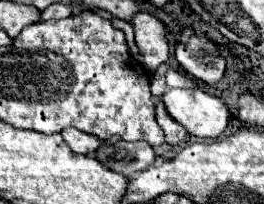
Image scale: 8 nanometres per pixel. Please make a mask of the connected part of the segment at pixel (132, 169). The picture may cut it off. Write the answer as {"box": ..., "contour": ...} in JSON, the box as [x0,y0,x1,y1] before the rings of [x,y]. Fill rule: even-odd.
{"box":[97,141,157,179],"contour":[[[117,141],[113,145],[103,143],[97,151],[97,161],[101,161],[111,171],[117,171],[131,179],[141,171],[149,169],[155,159],[157,159],[155,149],[145,141],[135,141],[135,143]]]}

